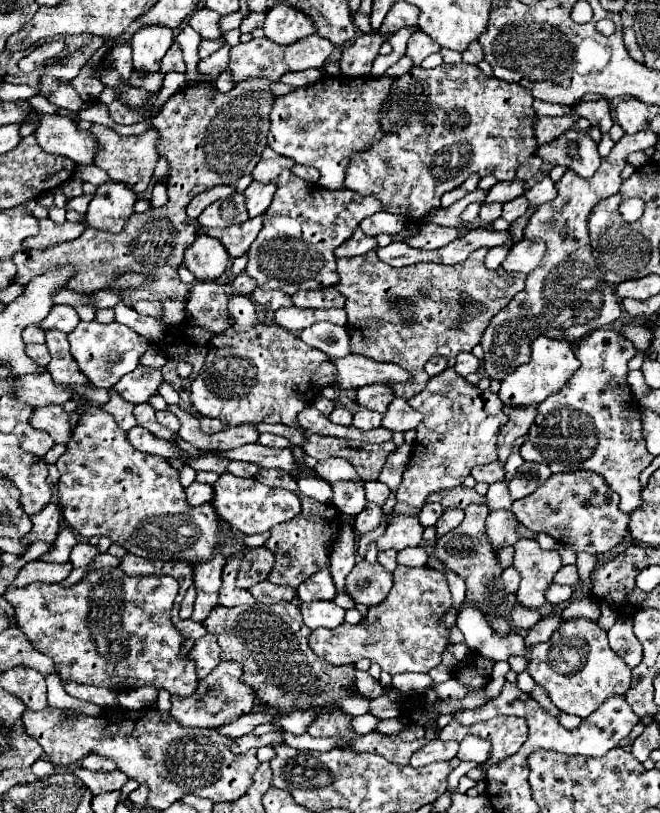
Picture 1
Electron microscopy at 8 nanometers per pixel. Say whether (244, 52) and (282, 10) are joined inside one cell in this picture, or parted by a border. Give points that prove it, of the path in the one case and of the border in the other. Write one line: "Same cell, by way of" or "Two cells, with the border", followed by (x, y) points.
Two cells, with the border (264, 36), (266, 37), (266, 40), (273, 41), (274, 44), (287, 46), (297, 44), (297, 41), (304, 40), (305, 37), (314, 34)

